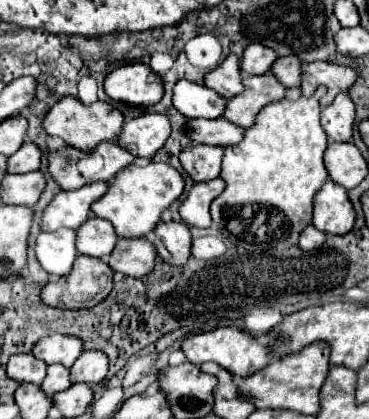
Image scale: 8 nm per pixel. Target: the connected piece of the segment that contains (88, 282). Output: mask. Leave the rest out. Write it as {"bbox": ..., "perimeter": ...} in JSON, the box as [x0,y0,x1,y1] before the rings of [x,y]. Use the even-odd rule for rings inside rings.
{"bbox":[41,255,113,309],"perimeter":[[[79,255],[75,261],[75,267],[59,277],[57,281],[49,281],[41,289],[41,301],[49,307],[59,307],[59,309],[83,309],[83,307],[95,307],[99,301],[103,301],[113,289],[113,271],[111,267],[95,257],[85,257]]]}

